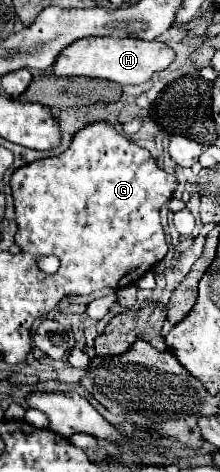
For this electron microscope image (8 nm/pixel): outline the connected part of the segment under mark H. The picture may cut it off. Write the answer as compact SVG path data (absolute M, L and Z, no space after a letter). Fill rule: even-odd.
M86 37L78 43L72 43L62 51L58 63L54 63L54 73L60 77L98 77L108 79L120 85L140 85L150 81L152 75L164 71L172 65L176 53L160 41L144 41L144 39L114 39L114 37Z

